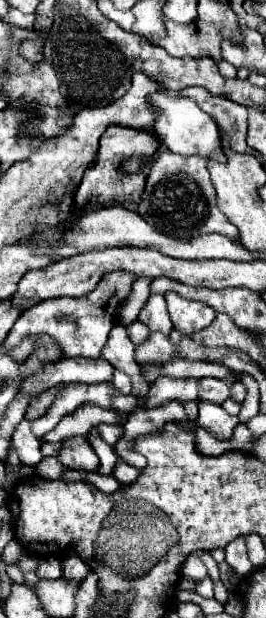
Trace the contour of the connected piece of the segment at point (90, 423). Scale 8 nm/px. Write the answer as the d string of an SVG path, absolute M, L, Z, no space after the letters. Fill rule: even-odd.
M84 403L76 411L62 417L62 421L42 437L42 441L62 441L64 437L86 435L94 425L100 423L114 423L120 425L120 417L114 409L100 409L98 405Z

